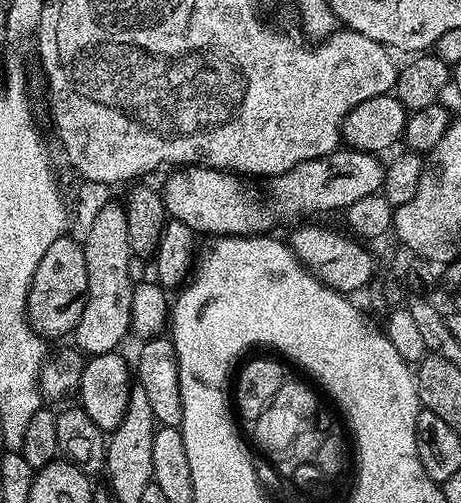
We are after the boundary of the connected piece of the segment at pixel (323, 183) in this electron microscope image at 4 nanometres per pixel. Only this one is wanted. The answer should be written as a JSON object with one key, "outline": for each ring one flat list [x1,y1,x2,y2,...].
{"outline":[[340,147,334,149,329,155,321,155,317,159,309,159,305,163,297,163,297,167,293,167,289,172,282,173,276,177,270,178,267,190,262,193,255,184,250,180,244,179,242,176,236,175,230,171,224,171,221,169,209,169,206,167,179,167,174,170,175,173,167,181,167,186,162,186,161,196,163,199,163,205,166,207,168,214,174,220,190,225,191,230,197,235,203,235,203,233,211,233,212,238,216,237,253,237,256,235,266,234,268,231,274,230,271,229,274,227,278,221,283,221,286,217,303,217,309,213,331,213,334,209,339,209,339,211,346,211,350,205,357,203,357,199,365,199,365,195,373,195,374,193,380,192,383,188,383,170,385,168,384,162,380,160,376,154,366,153,360,149,353,149,350,147]]}

